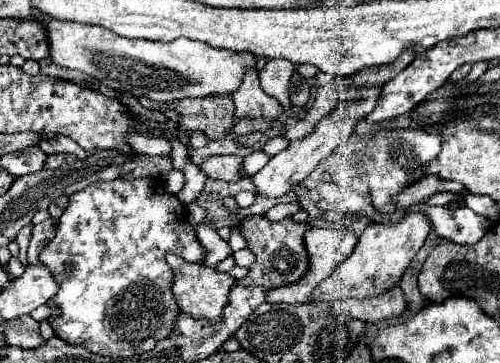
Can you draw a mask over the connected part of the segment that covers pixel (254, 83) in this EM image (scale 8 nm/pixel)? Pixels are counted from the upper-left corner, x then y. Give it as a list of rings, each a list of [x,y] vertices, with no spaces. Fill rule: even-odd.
[[[251,67],[251,71],[249,69],[245,71],[239,89],[233,93],[233,101],[237,107],[235,113],[239,119],[251,119],[251,117],[277,119],[283,113],[283,107],[259,87],[257,67]]]

